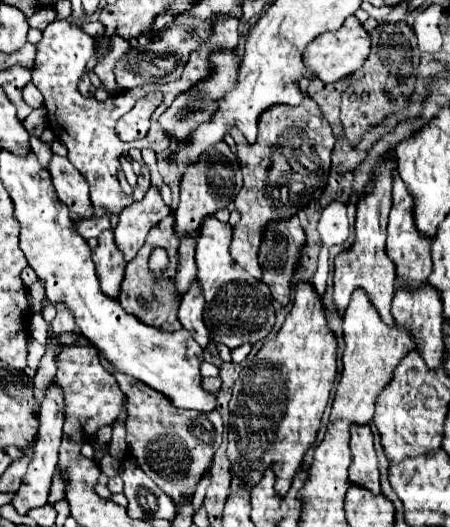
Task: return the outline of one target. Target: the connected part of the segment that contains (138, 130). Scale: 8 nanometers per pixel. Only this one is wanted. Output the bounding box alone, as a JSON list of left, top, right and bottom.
[117,93,163,141]

